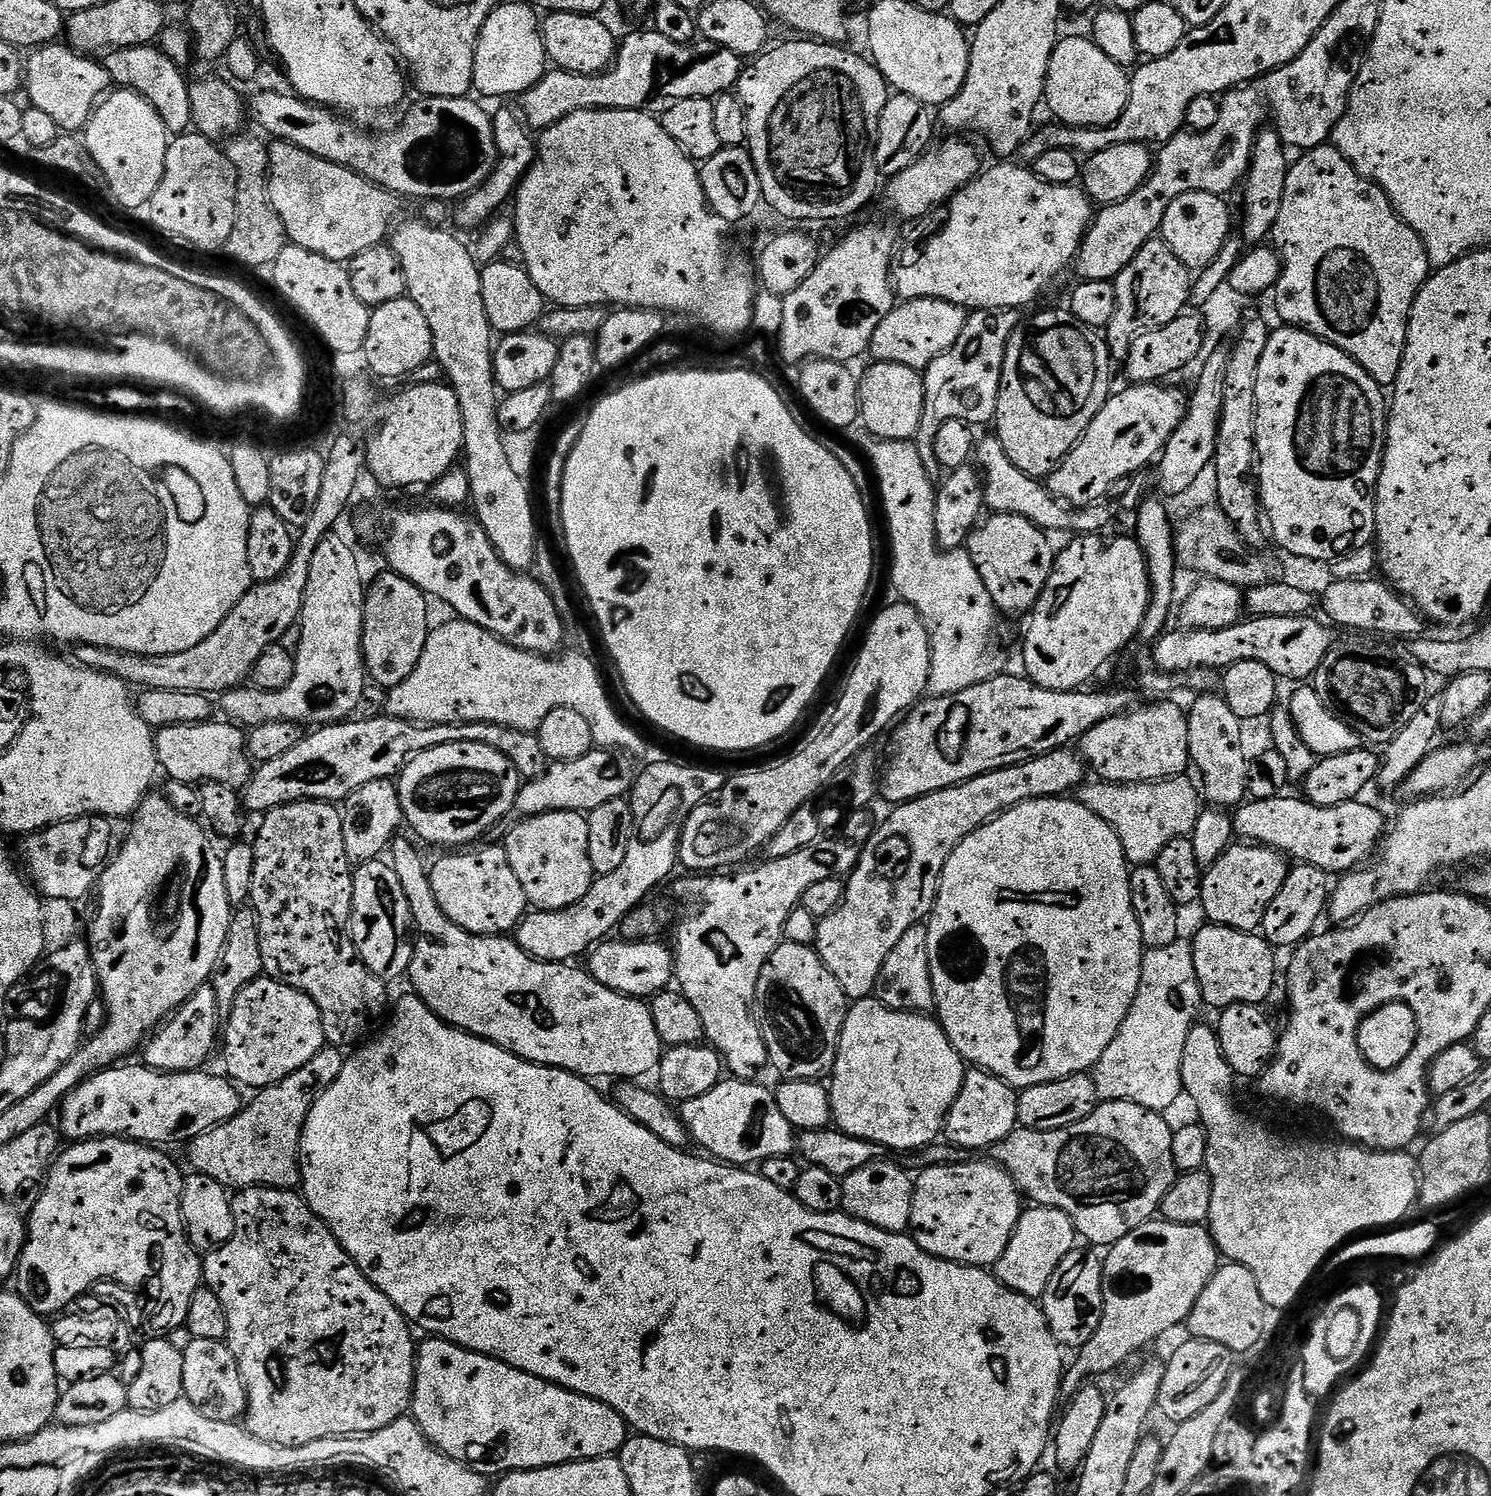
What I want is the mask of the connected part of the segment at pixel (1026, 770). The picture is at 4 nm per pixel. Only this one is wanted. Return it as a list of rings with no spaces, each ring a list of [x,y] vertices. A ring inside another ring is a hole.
[[[1071,747],[1056,748],[1053,752],[1035,756],[1033,760],[1006,766],[1002,770],[964,780],[946,790],[934,790],[934,794],[926,794],[922,798],[895,805],[891,809],[892,813],[885,818],[884,825],[881,828],[879,825],[864,843],[860,861],[847,877],[844,901],[830,914],[819,917],[818,920],[815,950],[822,958],[826,970],[834,974],[834,982],[842,986],[849,1001],[866,1000],[875,993],[882,966],[886,958],[890,958],[890,950],[898,946],[902,934],[906,934],[910,926],[927,921],[932,915],[936,907],[942,870],[950,854],[954,854],[954,850],[967,836],[1022,802],[1071,793],[1085,783],[1084,772],[1086,773],[1086,764],[1079,751]]]

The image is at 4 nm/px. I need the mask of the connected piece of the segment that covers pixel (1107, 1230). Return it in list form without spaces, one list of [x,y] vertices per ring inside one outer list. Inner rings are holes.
[[[1106,1100],[1097,1104],[1090,1118],[1062,1130],[1035,1132],[1020,1128],[991,1149],[990,1156],[1012,1175],[1016,1187],[1032,1199],[1029,1201],[1033,1205],[1050,1206],[1070,1214],[1077,1233],[1092,1243],[1089,1245],[1111,1246],[1159,1213],[1160,1204],[1177,1178],[1172,1149],[1174,1128],[1164,1119],[1161,1113],[1134,1102]]]

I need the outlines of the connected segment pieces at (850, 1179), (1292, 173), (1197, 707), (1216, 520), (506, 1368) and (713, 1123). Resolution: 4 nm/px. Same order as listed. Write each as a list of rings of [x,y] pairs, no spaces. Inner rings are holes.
[[[881,1158],[854,1170],[854,1174],[842,1179],[842,1210],[853,1220],[861,1220],[870,1226],[878,1226],[887,1232],[907,1233],[912,1213],[913,1177],[907,1176],[896,1164]]]
[[[1331,143],[1319,144],[1316,148],[1309,148],[1303,154],[1291,161],[1288,173],[1286,174],[1286,190],[1282,194],[1282,210],[1278,210],[1278,222],[1272,227],[1271,243],[1280,254],[1280,261],[1284,263],[1284,271],[1280,273],[1278,282],[1274,289],[1276,296],[1276,312],[1281,316],[1285,325],[1293,328],[1305,328],[1313,332],[1318,338],[1338,346],[1350,358],[1354,358],[1381,386],[1391,386],[1396,383],[1398,370],[1402,366],[1402,358],[1408,341],[1408,319],[1412,313],[1412,307],[1430,275],[1428,255],[1424,249],[1424,241],[1420,239],[1417,232],[1408,225],[1396,213],[1391,200],[1372,180],[1368,180],[1360,171],[1348,161],[1339,150]]]
[[[1200,694],[1195,699],[1192,708],[1187,709],[1190,738],[1188,755],[1194,768],[1200,771],[1203,799],[1212,806],[1235,809],[1245,803],[1248,796],[1249,760],[1242,754],[1240,719],[1234,710],[1230,710],[1223,695]]]
[[[1206,506],[1183,517],[1175,529],[1175,552],[1181,569],[1198,572],[1200,576],[1228,582],[1247,590],[1281,579],[1283,563],[1270,554],[1260,554],[1254,549],[1218,506]]]
[[[428,1338],[419,1345],[416,1354],[416,1385],[412,1391],[412,1407],[410,1409],[411,1419],[415,1420],[417,1426],[424,1432],[426,1439],[433,1446],[448,1455],[451,1460],[459,1460],[465,1468],[479,1472],[481,1477],[496,1478],[501,1474],[510,1472],[523,1472],[530,1468],[549,1468],[559,1464],[573,1464],[576,1460],[597,1460],[603,1456],[616,1456],[620,1448],[627,1442],[630,1435],[628,1423],[610,1406],[606,1406],[601,1400],[595,1400],[589,1396],[578,1394],[569,1388],[563,1388],[557,1384],[551,1384],[548,1380],[538,1378],[534,1374],[526,1374],[514,1366],[510,1366],[501,1360],[495,1360],[493,1356],[468,1352],[462,1346],[458,1346],[449,1340],[439,1338]]]
[[[724,1078],[708,1093],[683,1102],[679,1113],[684,1127],[709,1157],[729,1166],[752,1166],[770,1158],[792,1156],[797,1151],[797,1129],[778,1110],[775,1091],[760,1083]]]

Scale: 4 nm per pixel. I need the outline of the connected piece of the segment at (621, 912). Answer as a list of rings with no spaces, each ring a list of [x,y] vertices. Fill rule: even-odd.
[[[660,760],[648,769],[641,771],[636,777],[636,784],[630,793],[630,803],[636,830],[630,838],[630,850],[626,850],[626,859],[618,870],[605,876],[596,876],[592,888],[586,890],[586,898],[578,898],[574,906],[566,906],[562,910],[532,910],[525,915],[516,927],[514,939],[522,950],[526,950],[535,960],[549,962],[572,962],[575,956],[583,957],[591,953],[598,944],[604,943],[613,935],[612,932],[623,925],[624,920],[635,908],[641,907],[644,900],[675,868],[680,859],[680,831],[688,815],[705,800],[716,795],[722,784],[722,776],[711,772],[708,768],[691,768],[688,764],[671,764],[668,760]]]

